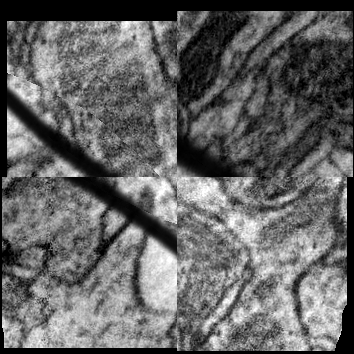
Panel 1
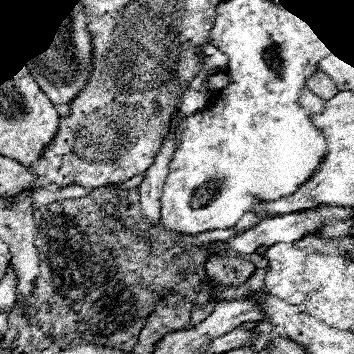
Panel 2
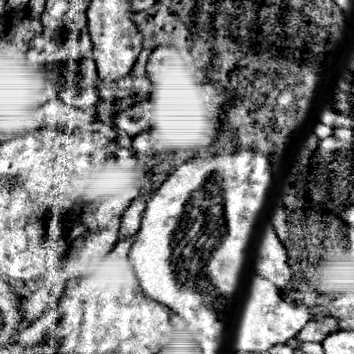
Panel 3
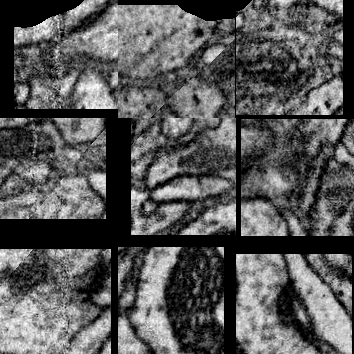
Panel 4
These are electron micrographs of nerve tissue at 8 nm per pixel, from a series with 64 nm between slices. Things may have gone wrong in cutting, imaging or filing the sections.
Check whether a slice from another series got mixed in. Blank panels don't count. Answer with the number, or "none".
none

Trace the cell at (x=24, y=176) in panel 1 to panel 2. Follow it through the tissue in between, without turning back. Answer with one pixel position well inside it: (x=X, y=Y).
(x=309, y=100)

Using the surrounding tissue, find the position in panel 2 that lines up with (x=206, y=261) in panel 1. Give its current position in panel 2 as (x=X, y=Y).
(x=75, y=236)

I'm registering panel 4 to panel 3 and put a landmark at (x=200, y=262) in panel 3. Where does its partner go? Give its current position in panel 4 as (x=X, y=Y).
(x=202, y=312)

